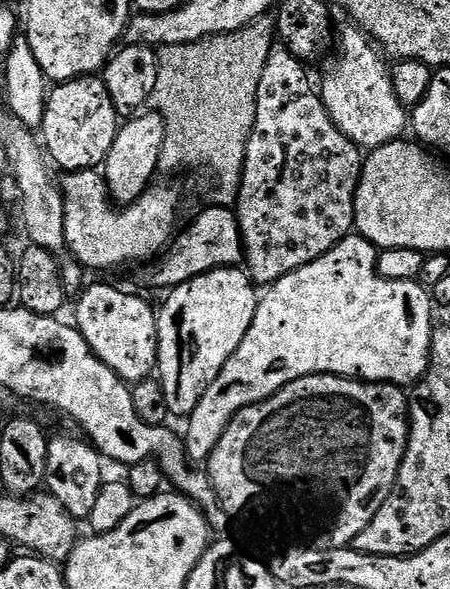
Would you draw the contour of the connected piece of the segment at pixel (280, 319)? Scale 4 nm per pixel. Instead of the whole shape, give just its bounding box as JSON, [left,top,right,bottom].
[184,236,432,464]

